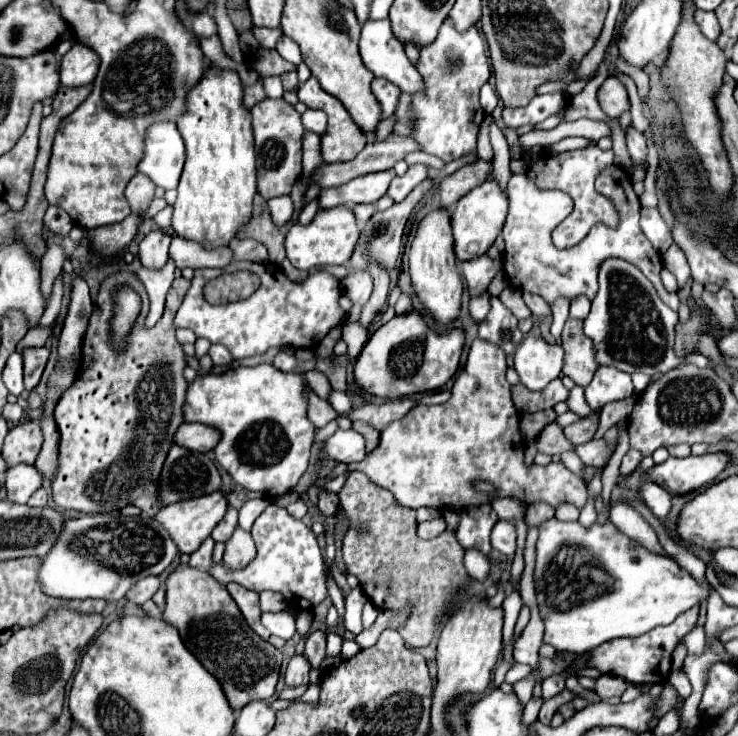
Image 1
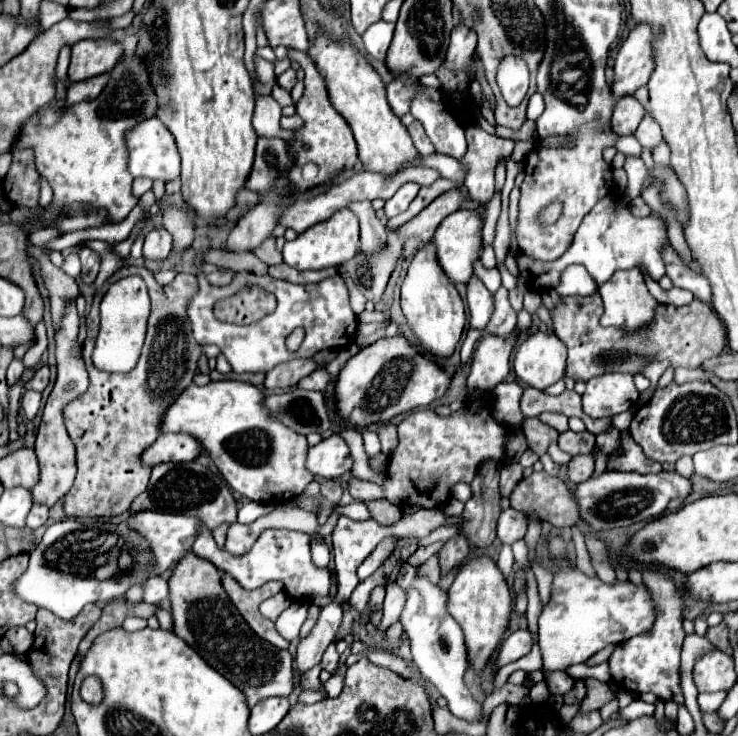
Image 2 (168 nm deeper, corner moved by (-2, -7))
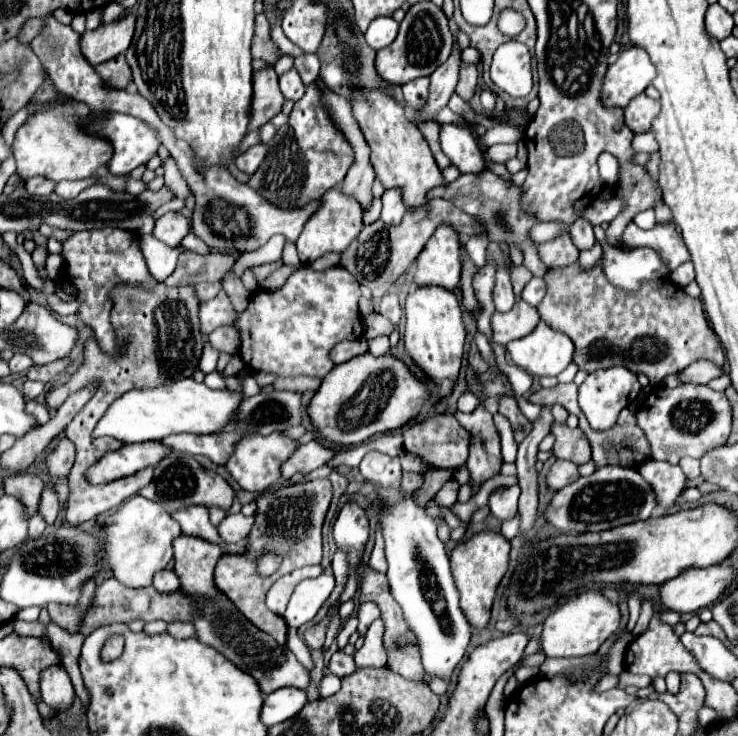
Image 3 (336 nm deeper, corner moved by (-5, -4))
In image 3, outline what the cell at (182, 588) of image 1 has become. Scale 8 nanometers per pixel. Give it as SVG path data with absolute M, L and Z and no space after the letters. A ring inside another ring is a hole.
M180 536L174 542L174 572L180 578L180 590L192 598L194 606L194 628L196 640L202 644L218 650L226 660L236 664L242 672L250 674L264 694L270 694L284 686L294 686L304 690L310 682L308 670L296 660L296 656L286 648L280 646L272 636L258 630L232 602L224 592L218 590L214 582L214 568L222 556L218 546L204 542L200 538Z

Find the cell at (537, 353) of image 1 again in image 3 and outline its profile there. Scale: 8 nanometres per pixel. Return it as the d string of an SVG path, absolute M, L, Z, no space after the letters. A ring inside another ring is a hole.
M546 322L540 324L524 336L506 346L512 362L524 368L530 376L558 376L570 362L574 354L574 344L566 334L552 330Z

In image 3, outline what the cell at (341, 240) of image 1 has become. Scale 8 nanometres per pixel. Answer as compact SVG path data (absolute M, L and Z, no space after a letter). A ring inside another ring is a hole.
M332 188L328 194L322 196L320 208L316 210L316 214L312 214L312 218L308 218L300 238L296 240L300 262L302 264L312 264L314 260L322 258L324 254L344 252L350 246L350 242L358 238L360 230L362 230L360 204L354 198L348 198L346 194L342 194L338 188Z

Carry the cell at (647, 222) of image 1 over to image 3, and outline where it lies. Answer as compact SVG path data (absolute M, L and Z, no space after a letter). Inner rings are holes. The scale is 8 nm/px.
M684 262L684 264L680 264L680 266L670 274L670 280L672 280L676 286L680 286L680 288L684 288L686 284L690 284L690 282L694 280L692 262Z

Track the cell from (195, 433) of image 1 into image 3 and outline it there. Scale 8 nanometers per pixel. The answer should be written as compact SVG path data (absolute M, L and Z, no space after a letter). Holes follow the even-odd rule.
M138 442L138 444L124 444L120 450L106 454L96 466L88 470L88 480L92 484L112 482L130 474L136 474L142 468L156 466L164 460L172 450L162 442Z

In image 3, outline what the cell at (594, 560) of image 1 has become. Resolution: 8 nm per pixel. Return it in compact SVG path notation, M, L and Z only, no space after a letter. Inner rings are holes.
M578 590L564 604L558 604L544 620L542 650L548 658L574 658L596 654L600 646L620 628L622 612L600 590Z

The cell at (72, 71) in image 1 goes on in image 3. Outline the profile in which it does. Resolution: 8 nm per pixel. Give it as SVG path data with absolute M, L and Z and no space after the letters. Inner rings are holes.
M128 14L108 26L100 26L98 30L84 32L80 38L80 50L90 66L98 66L108 62L120 54L124 54L130 46L134 34L134 16Z

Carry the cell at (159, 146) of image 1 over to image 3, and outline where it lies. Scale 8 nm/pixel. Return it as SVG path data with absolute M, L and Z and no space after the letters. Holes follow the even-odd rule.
M94 114L88 120L88 128L104 138L108 138L114 146L114 156L108 162L108 170L112 174L130 174L134 168L138 166L146 166L148 160L152 156L158 154L158 148L162 146L160 136L156 134L154 128L150 128L144 120L130 116L130 114L110 114L110 116L102 116L102 114Z

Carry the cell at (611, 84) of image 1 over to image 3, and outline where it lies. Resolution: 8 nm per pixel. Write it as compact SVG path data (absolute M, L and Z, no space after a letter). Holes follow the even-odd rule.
M640 94L640 96L636 96L636 98L624 108L626 126L628 126L634 134L648 132L650 126L652 126L652 118L658 114L658 110L660 110L660 102L658 102L658 100L652 100L652 98L648 98L646 94Z

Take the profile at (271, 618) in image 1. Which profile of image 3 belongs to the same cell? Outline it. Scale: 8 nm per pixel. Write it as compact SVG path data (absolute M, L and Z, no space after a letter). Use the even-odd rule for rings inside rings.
M324 572L318 578L302 580L296 586L296 590L290 598L290 604L284 612L286 624L290 628L300 628L302 624L308 624L316 616L316 612L320 610L324 600L330 596L334 586L336 586L336 582L330 572Z

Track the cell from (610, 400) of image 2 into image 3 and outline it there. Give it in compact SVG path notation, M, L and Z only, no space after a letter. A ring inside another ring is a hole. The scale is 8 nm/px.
M616 366L616 368L596 370L596 372L588 374L584 384L578 388L578 402L580 402L582 412L588 418L590 426L596 430L606 430L616 422L620 410L624 410L626 406L630 406L634 402L638 392L640 392L640 382L636 378L636 374L624 366Z

